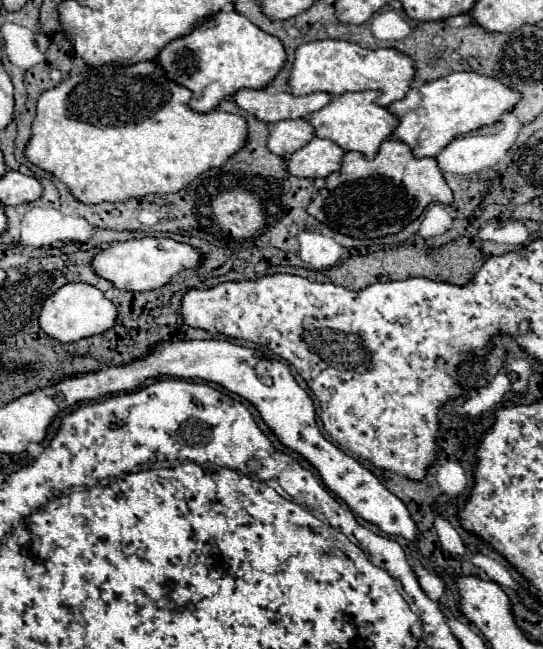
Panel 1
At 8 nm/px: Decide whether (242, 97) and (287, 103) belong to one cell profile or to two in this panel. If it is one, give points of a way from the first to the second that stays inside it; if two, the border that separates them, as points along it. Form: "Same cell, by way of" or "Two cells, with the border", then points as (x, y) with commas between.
Same cell, by way of (265, 104)

